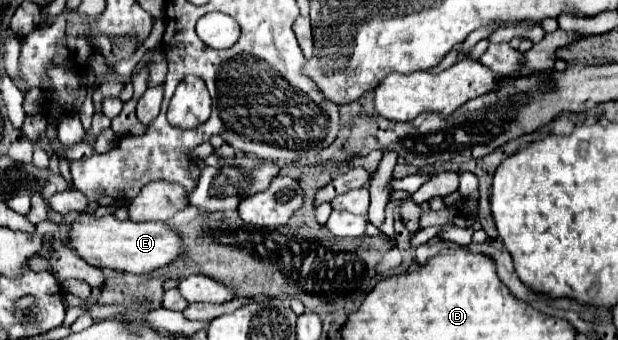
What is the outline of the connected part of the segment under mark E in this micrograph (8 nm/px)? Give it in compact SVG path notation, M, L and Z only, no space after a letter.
M81 213L67 231L65 247L77 253L81 259L95 267L109 267L113 271L127 271L127 273L151 273L159 267L165 267L169 261L177 259L183 251L181 237L171 231L161 221L151 223L137 223L137 221L119 221L115 215L95 217L93 213Z

